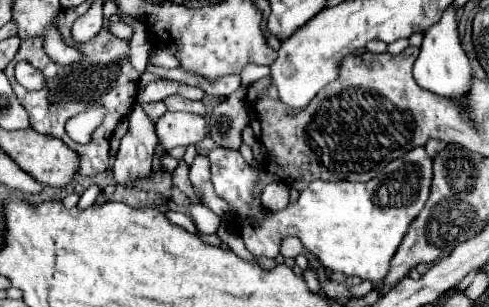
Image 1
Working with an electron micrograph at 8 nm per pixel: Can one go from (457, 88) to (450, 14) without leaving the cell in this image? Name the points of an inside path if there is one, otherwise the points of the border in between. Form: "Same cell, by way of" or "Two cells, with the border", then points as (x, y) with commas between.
Same cell, by way of (449, 51)

